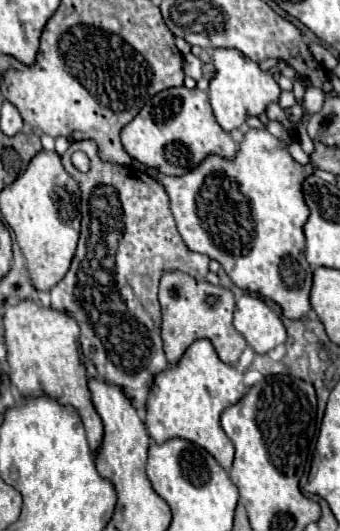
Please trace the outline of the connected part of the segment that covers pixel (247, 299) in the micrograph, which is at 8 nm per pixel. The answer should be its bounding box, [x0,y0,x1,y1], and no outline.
[233,294,287,354]

